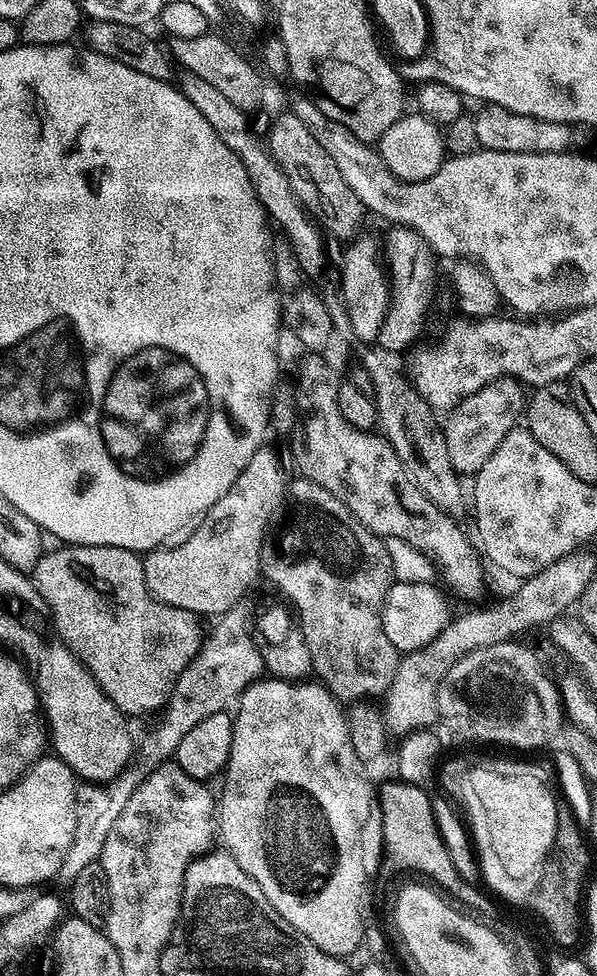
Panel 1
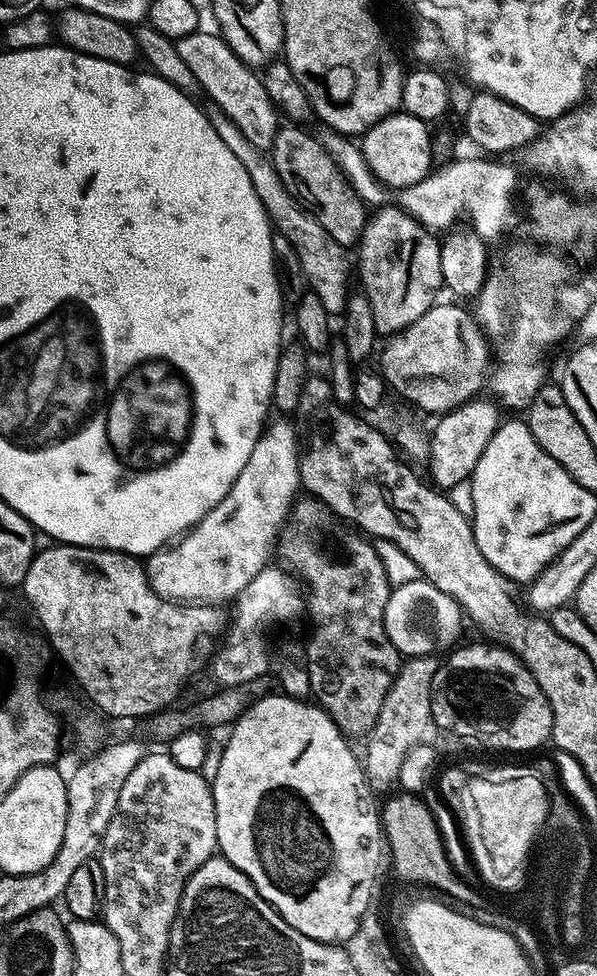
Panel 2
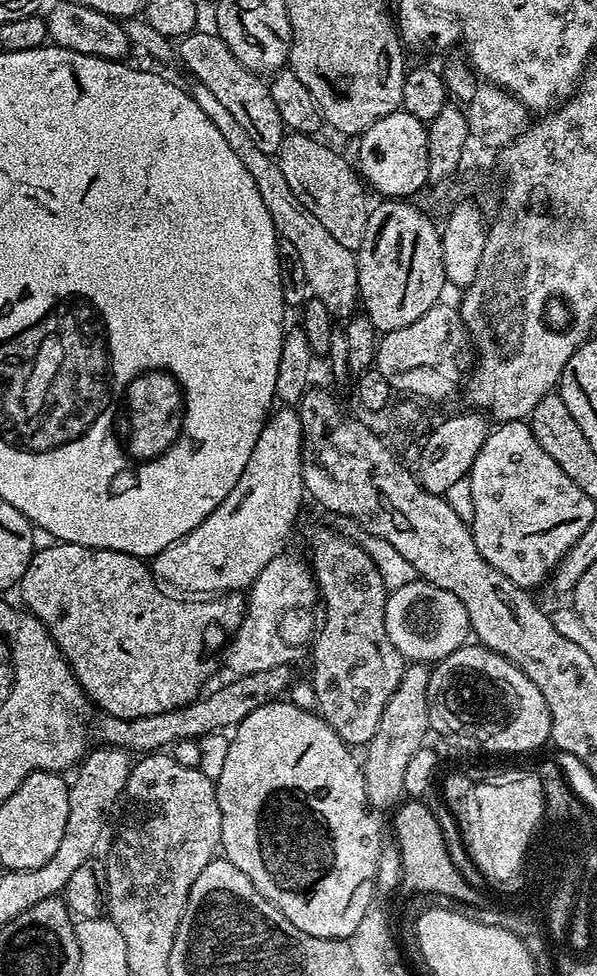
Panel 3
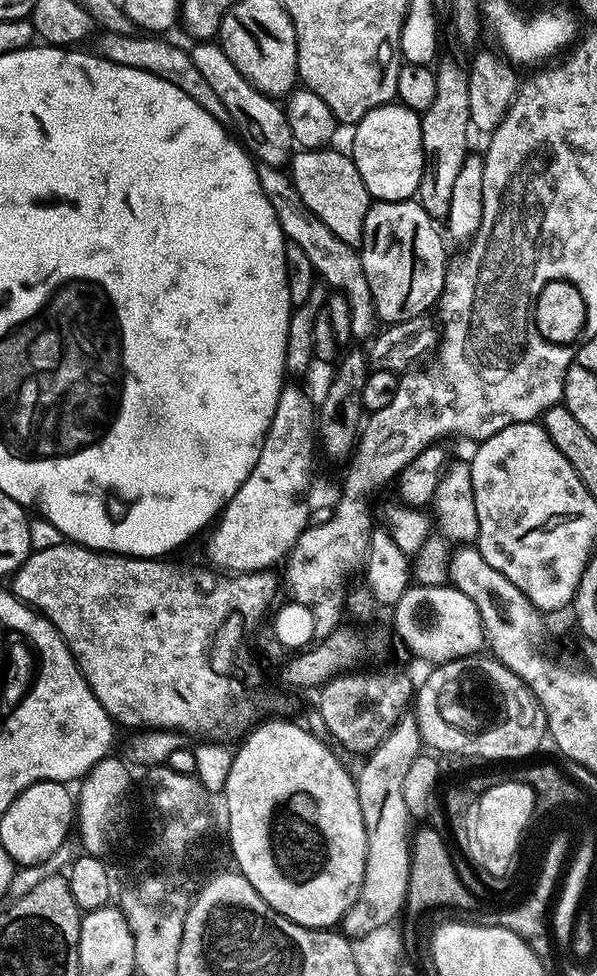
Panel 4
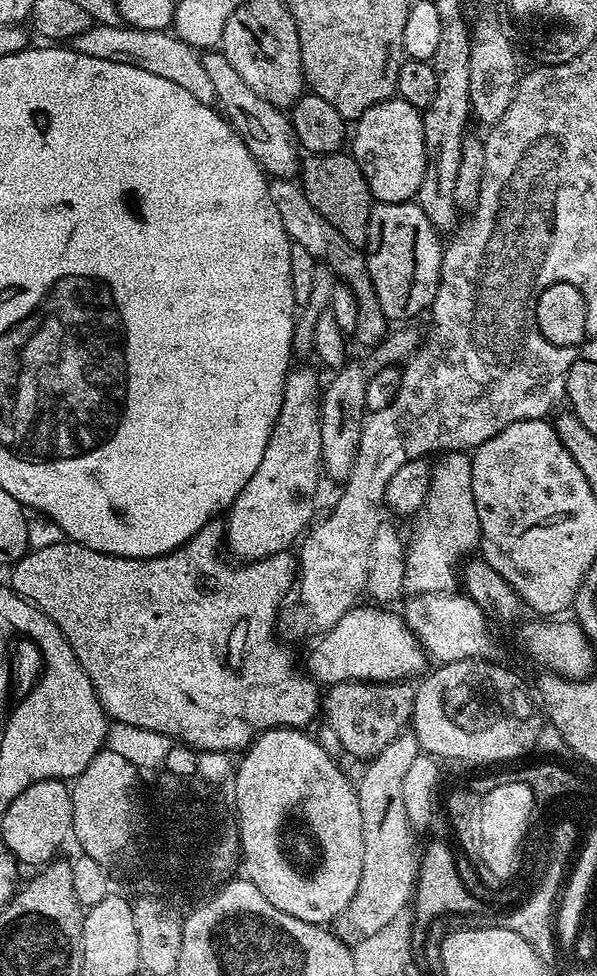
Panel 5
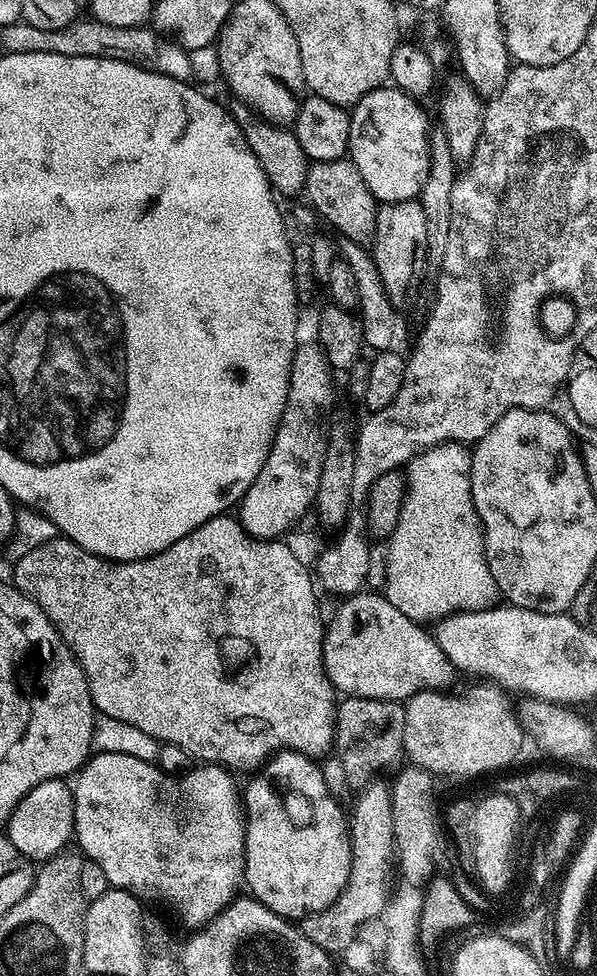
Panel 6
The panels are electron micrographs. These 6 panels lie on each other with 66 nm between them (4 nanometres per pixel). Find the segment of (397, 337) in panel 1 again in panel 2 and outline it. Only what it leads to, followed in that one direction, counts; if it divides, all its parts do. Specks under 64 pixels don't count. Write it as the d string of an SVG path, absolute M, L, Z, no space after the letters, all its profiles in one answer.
M380 206L373 212L358 245L360 282L374 314L376 335L387 338L418 322L437 303L443 285L441 241L399 206Z

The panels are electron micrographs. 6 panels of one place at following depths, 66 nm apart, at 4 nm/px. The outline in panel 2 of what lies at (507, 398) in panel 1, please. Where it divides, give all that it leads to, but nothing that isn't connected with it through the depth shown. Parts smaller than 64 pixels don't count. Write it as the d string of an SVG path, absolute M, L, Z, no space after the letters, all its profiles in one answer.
M482 399L468 400L435 421L438 431L448 432L448 437L434 435L431 437L431 453L426 460L427 466L432 467L431 483L437 489L451 490L454 486L465 483L471 477L474 466L478 466L482 450L486 450L490 438L494 438L496 429L500 427L501 409L495 403L492 405L490 401Z

